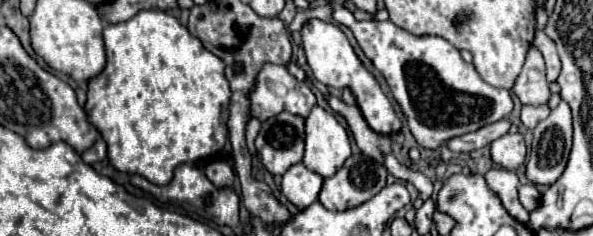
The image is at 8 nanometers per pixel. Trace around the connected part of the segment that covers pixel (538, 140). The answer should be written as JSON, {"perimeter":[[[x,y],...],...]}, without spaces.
{"perimeter":[[[565,101],[559,103],[557,109],[551,111],[551,115],[541,121],[535,131],[533,131],[533,143],[531,143],[531,153],[529,153],[529,161],[527,161],[527,179],[531,183],[537,183],[537,185],[553,185],[565,165],[567,165],[567,157],[569,157],[569,151],[571,151],[571,135],[573,135],[573,127],[571,127],[571,109]]]}

